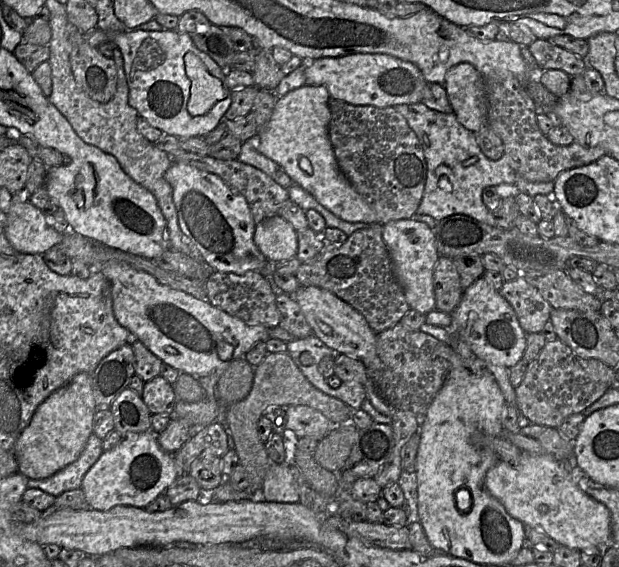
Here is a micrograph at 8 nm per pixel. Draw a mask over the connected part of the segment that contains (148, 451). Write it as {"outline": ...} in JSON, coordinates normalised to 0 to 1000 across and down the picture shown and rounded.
{"outline":[[[242,758],[210,764],[179,794],[168,795],[137,836],[131,864],[145,898],[174,901],[186,892],[234,896],[289,841],[281,802],[263,795]]]}

